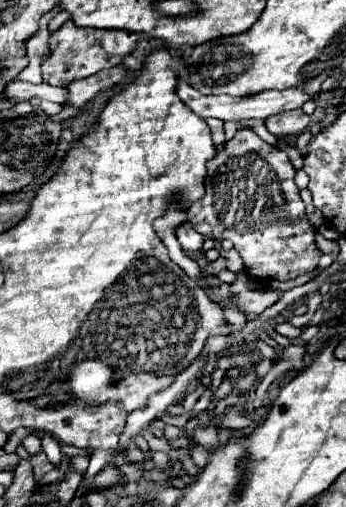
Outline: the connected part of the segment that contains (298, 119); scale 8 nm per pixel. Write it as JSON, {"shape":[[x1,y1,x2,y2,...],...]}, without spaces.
{"shape":[[302,109,282,111,265,120,266,127,272,135,294,135,302,133,310,123,310,117]]}

